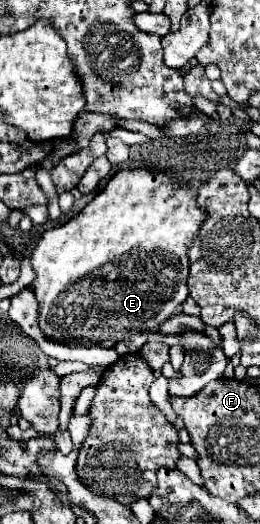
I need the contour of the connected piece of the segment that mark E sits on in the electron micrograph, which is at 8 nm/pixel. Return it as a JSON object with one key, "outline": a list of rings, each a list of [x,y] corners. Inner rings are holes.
{"outline":[[[121,169],[79,215],[61,227],[47,229],[31,255],[37,273],[33,291],[39,301],[39,317],[47,337],[71,347],[119,347],[117,343],[123,341],[123,337],[157,329],[167,321],[189,297],[187,249],[207,219],[207,211],[197,203],[197,195],[195,187],[177,185],[171,173]],[[78,297],[95,297],[95,305],[89,305],[93,301],[78,301]]]}

